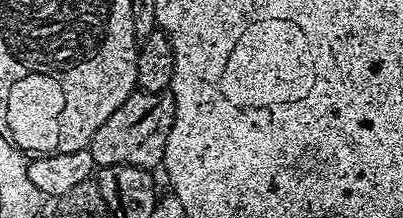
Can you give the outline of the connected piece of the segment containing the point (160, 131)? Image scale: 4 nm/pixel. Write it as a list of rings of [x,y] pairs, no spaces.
[[[136,89],[121,109],[117,109],[117,113],[113,113],[97,133],[93,133],[89,149],[96,168],[119,165],[158,168],[169,141],[169,129],[173,129],[174,124],[175,103],[170,94]]]

